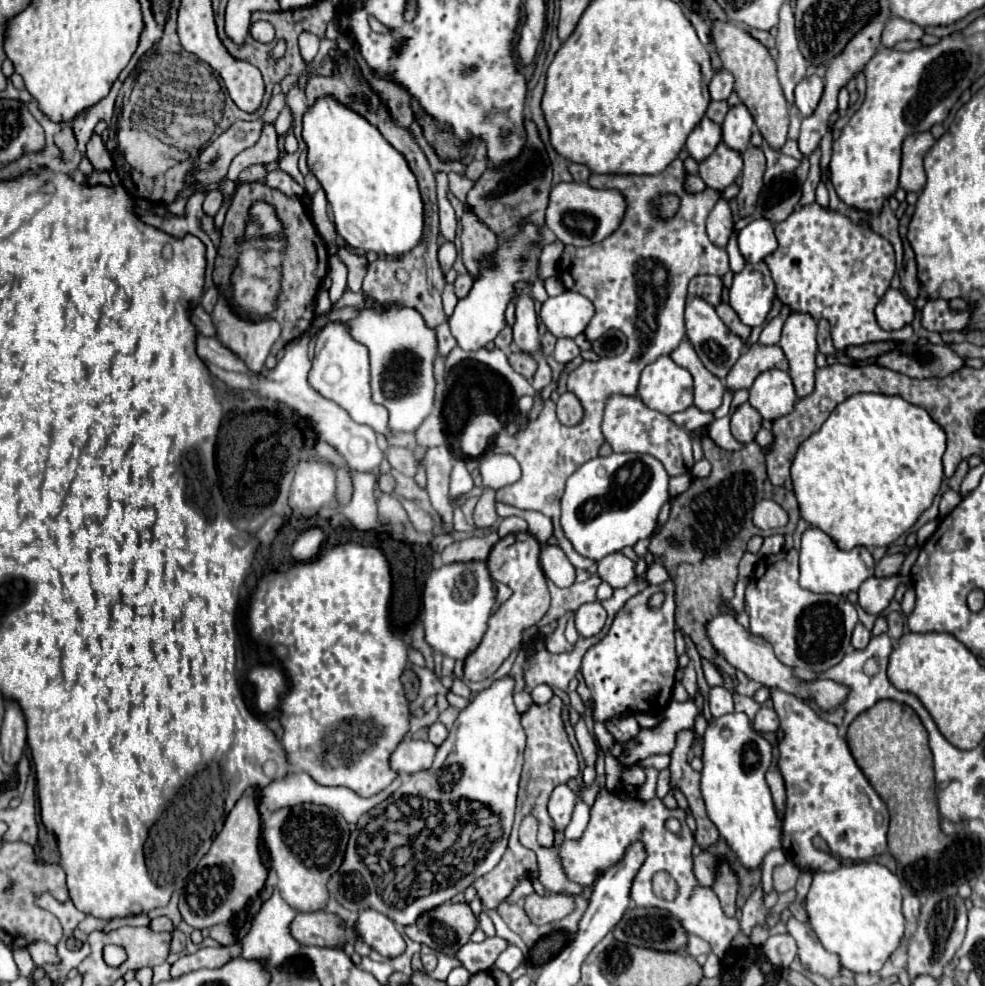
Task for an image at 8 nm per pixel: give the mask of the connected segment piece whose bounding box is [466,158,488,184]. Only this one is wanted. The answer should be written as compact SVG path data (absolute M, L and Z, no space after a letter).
M484 158L484 160L474 160L474 162L466 168L466 178L474 184L474 182L484 174L486 164L488 164L488 160L486 160L486 158Z

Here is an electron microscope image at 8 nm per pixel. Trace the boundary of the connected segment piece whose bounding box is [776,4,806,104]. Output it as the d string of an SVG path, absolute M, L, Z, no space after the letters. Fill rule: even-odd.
M784 4L780 8L776 48L778 48L778 60L776 60L778 62L778 78L784 88L786 100L790 104L794 104L794 88L806 76L806 60L802 60L802 54L798 52L794 12L792 12L790 4Z

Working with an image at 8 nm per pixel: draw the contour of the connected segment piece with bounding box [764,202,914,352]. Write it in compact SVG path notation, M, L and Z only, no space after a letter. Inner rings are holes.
M812 202L794 210L784 222L778 222L775 234L778 248L764 262L776 284L776 298L780 298L780 302L788 306L790 312L810 314L816 322L820 318L826 318L830 322L834 348L838 352L844 352L844 348L852 344L914 338L912 330L902 330L902 334L894 334L894 332L882 330L876 322L874 306L890 288L890 280L894 276L894 248L888 240L876 234L868 222L854 222L836 210L822 208L820 204Z

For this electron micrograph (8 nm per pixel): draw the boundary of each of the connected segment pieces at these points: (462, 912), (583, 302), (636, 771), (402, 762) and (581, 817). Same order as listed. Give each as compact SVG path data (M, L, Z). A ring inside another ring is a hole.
M444 902L438 908L424 912L412 926L402 926L402 932L414 942L454 956L460 946L470 940L478 922L466 902Z
M578 292L550 296L540 308L540 320L556 338L574 338L584 332L594 316L592 302Z
M634 766L630 768L626 774L622 774L622 782L624 784L630 784L630 786L642 786L644 784L644 770L640 766Z
M402 740L390 756L390 768L398 774L414 774L420 770L428 770L432 766L434 754L436 746L432 742Z
M578 802L572 812L572 820L564 830L566 840L578 840L578 836L582 836L582 832L586 830L588 818L590 818L590 806L586 802Z

